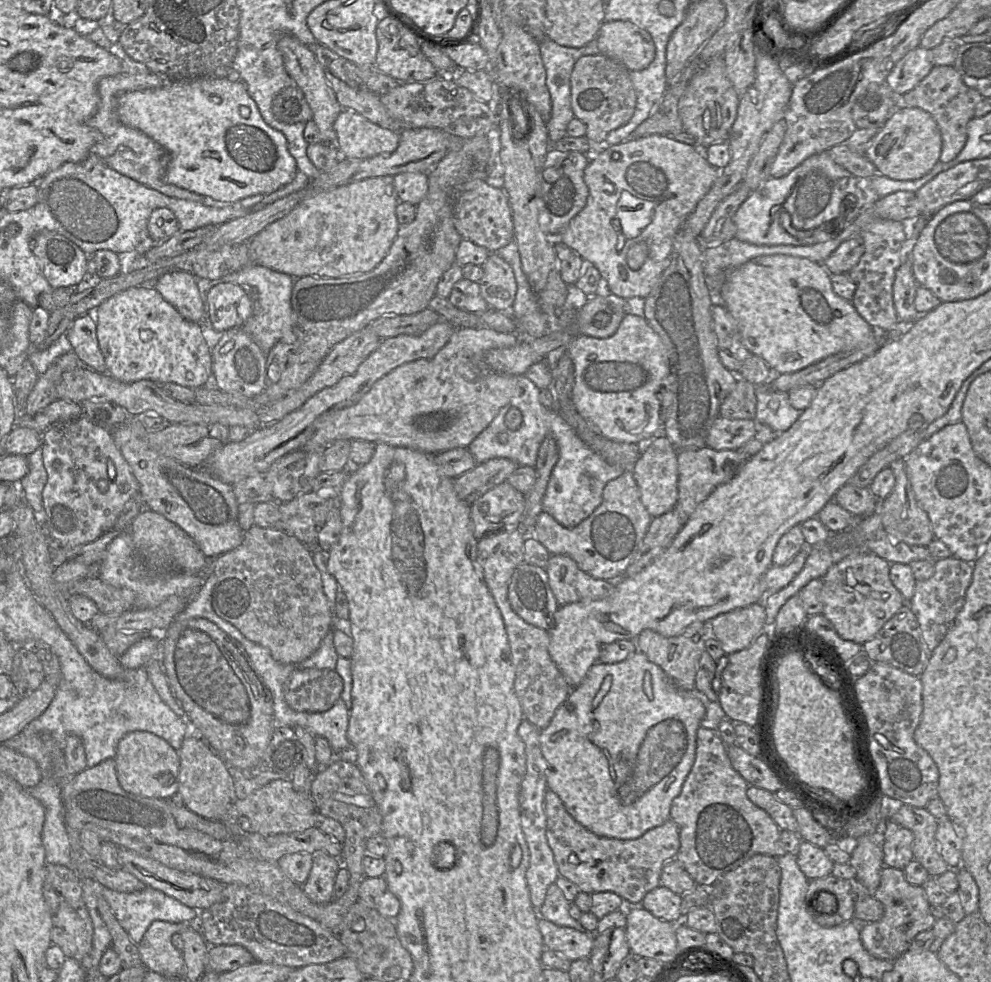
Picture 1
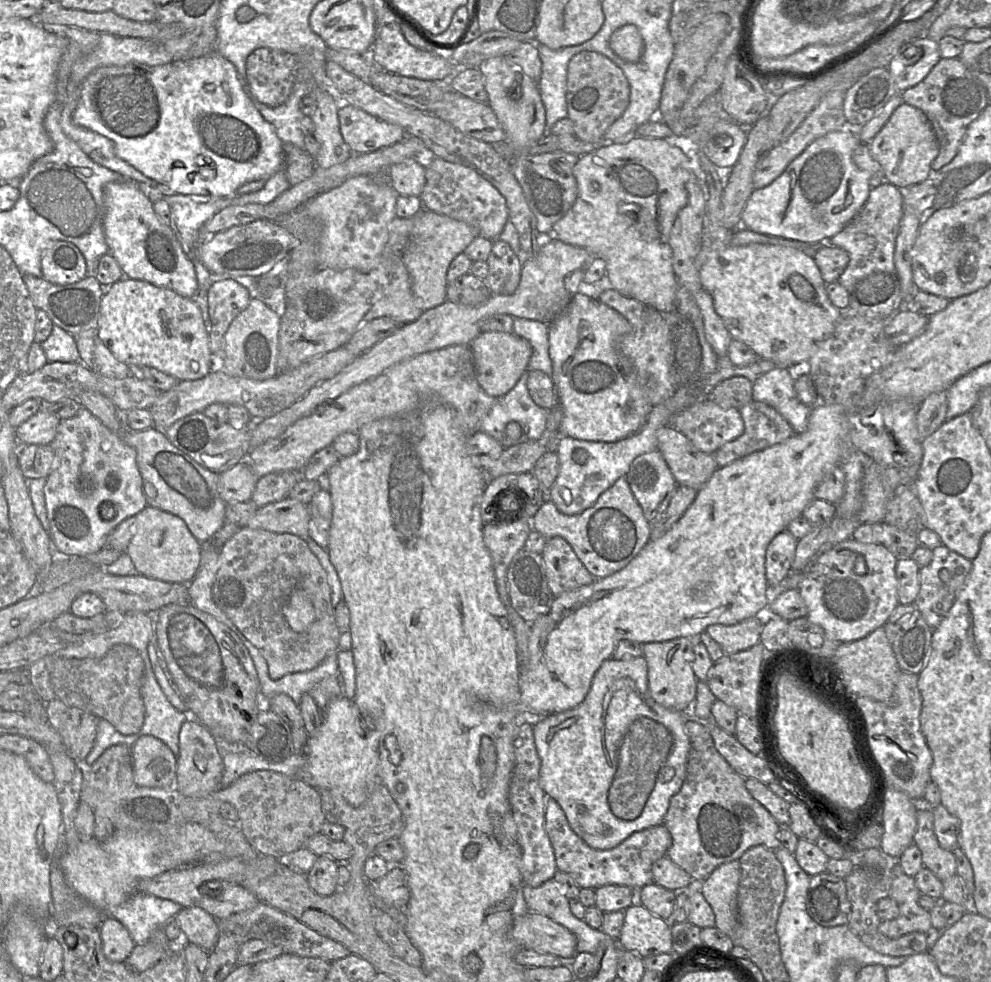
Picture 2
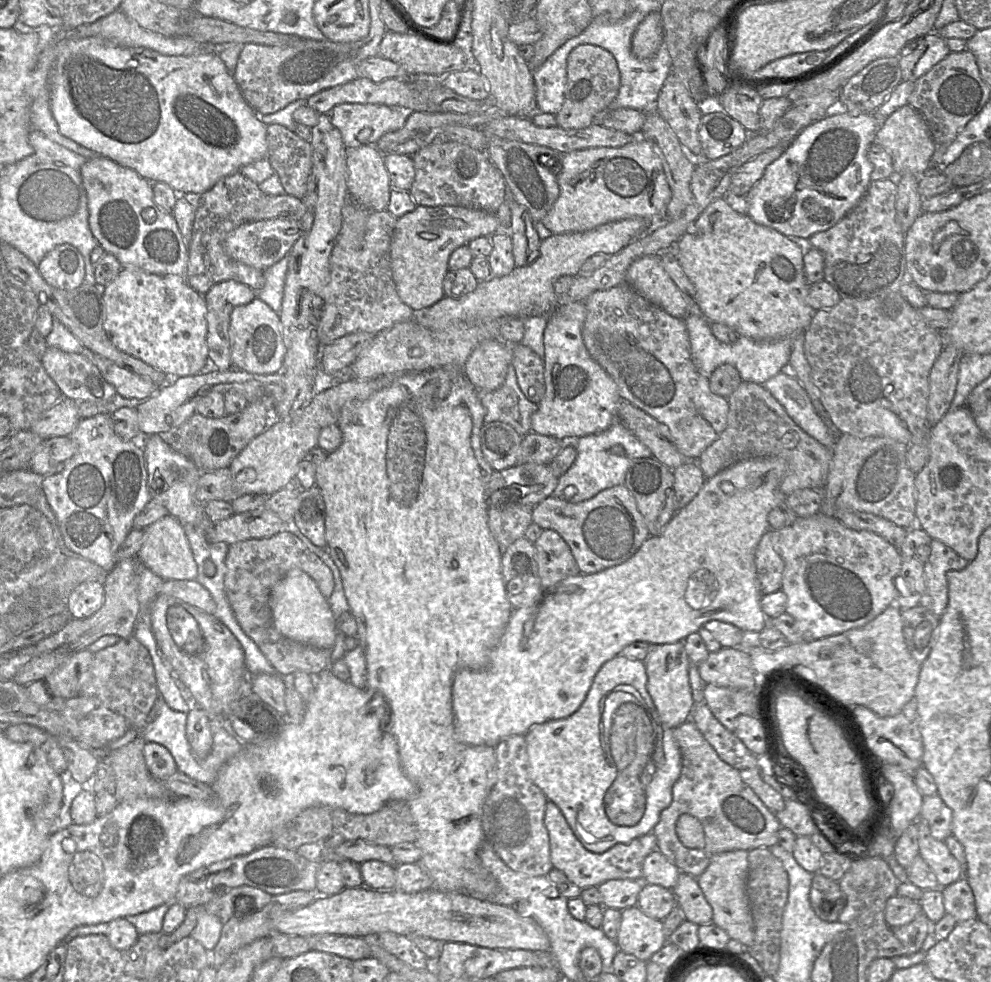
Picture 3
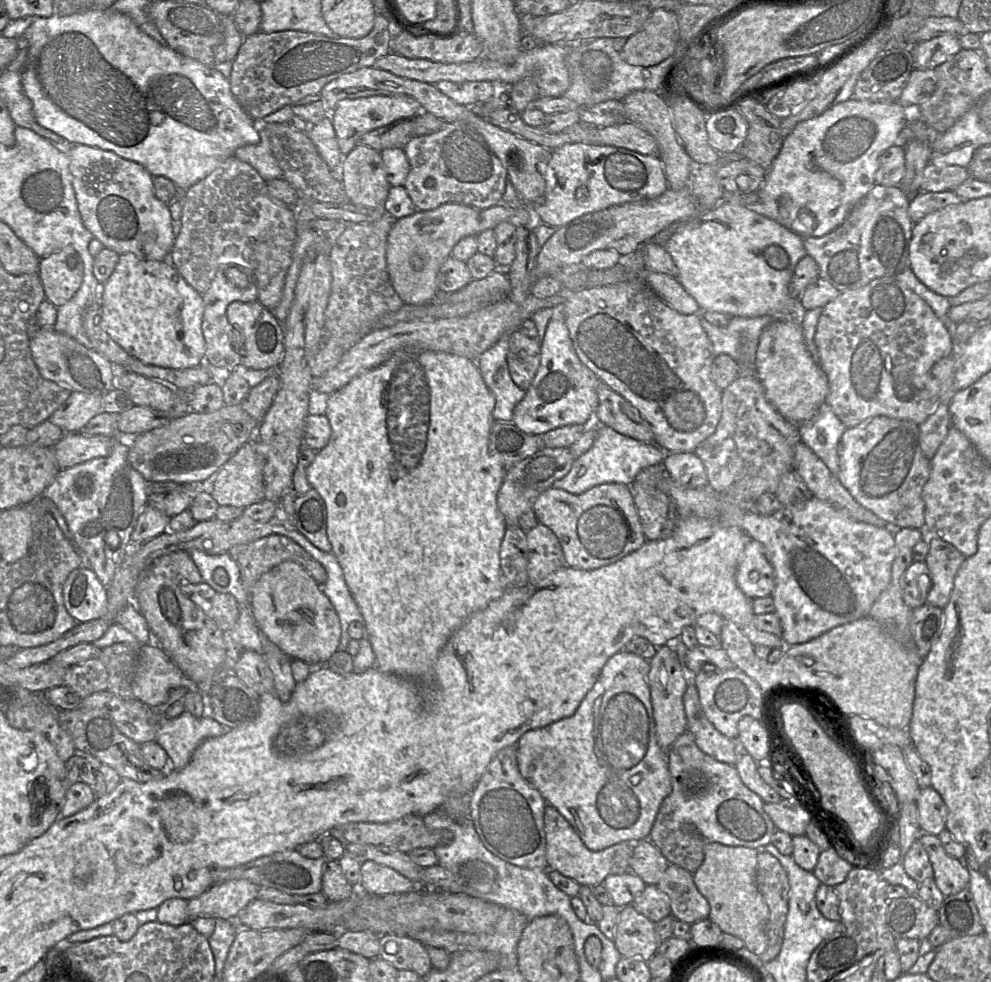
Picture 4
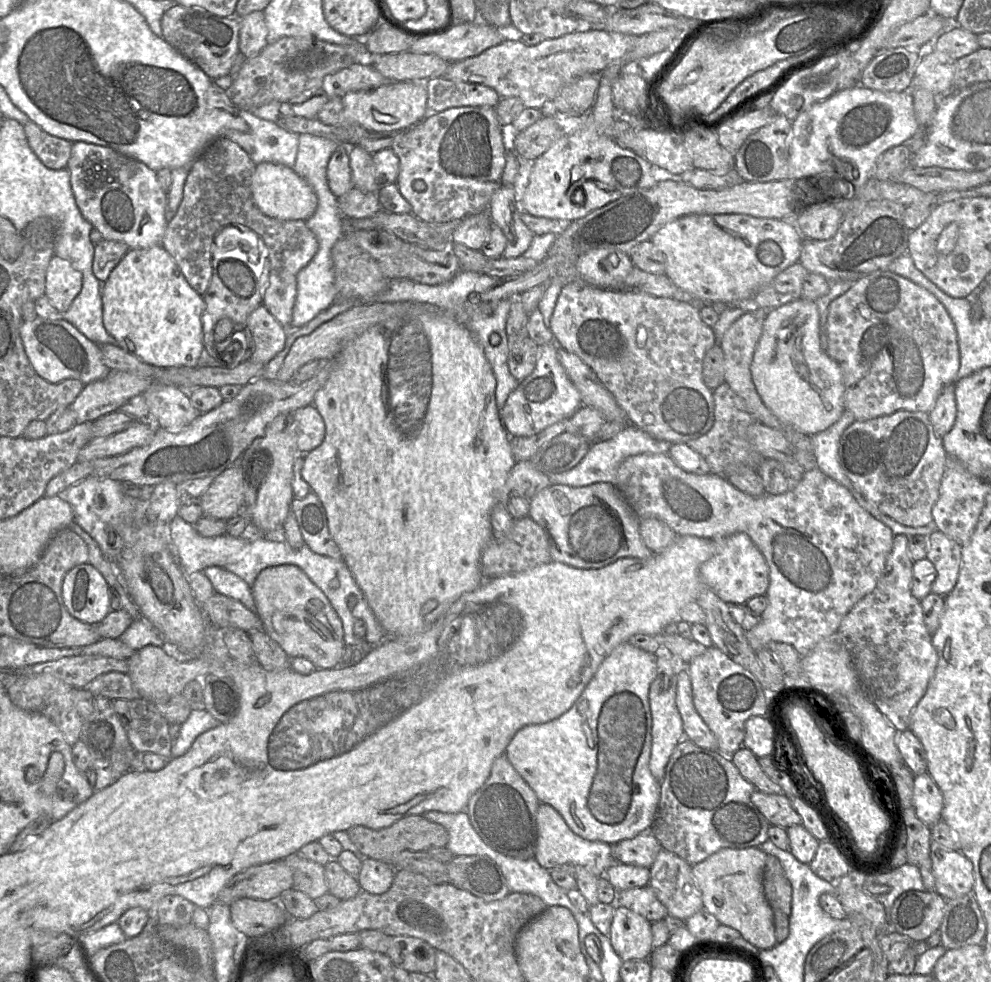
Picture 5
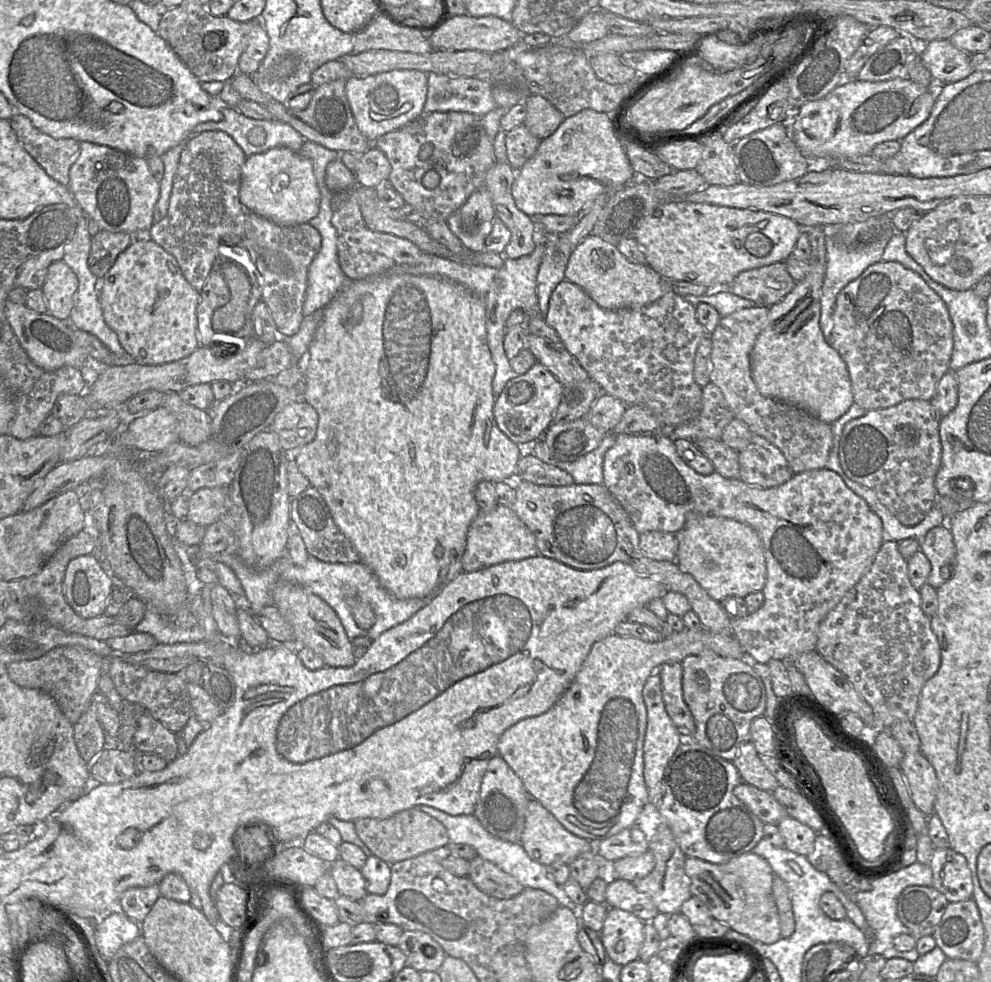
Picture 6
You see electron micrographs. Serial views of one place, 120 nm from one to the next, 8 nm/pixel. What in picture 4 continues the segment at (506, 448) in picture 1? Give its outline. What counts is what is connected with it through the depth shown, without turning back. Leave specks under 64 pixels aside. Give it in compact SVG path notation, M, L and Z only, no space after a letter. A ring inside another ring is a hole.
M508 336L502 337L477 360L483 379L495 397L494 421L513 422L516 405L526 391L513 381L508 367ZM598 424L597 428L599 432L592 448L575 460L569 473L555 482L553 487L580 495L601 484L619 483L630 486L641 470L663 463L666 458L667 452L656 443L641 442L606 425Z

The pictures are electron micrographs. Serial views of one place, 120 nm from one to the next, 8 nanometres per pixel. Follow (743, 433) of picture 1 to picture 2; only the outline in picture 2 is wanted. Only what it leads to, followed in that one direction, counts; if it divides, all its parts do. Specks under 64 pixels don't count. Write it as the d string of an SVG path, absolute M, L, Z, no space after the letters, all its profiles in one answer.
M711 397L675 413L668 426L681 432L698 450L708 454L713 454L744 432L740 412L734 408L722 408Z

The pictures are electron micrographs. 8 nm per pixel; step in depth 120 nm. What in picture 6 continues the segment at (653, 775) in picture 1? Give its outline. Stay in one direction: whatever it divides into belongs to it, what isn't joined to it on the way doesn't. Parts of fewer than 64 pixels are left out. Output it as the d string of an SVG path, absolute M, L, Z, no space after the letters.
M705 628L684 629L672 633L658 642L645 642L634 637L623 637L615 633L593 644L587 658L577 672L575 678L559 701L547 712L519 720L507 728L499 738L498 755L504 758L513 771L520 777L530 798L539 801L555 818L571 833L588 839L593 843L610 837L624 828L633 826L648 803L648 790L644 780L643 746L647 727L647 709L643 699L643 688L647 679L664 663L682 662L689 655L698 655L703 651L713 651L720 656L746 659L746 653L734 635L712 633Z

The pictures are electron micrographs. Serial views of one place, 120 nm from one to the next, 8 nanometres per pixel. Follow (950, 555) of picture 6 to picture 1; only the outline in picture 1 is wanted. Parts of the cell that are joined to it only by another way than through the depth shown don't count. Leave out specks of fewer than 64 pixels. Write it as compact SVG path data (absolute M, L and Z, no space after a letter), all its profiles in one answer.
M950 556L935 560L935 572L931 578L916 582L914 595L906 603L909 603L917 618L922 638L929 652L940 644L963 607L966 591L972 581L972 573L973 564Z

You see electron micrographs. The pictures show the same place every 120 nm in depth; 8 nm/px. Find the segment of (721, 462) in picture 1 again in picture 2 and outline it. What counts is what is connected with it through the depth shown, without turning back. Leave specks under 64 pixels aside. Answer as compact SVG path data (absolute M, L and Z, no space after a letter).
M672 426L657 431L657 450L663 455L677 485L700 490L719 468L713 454L698 450Z

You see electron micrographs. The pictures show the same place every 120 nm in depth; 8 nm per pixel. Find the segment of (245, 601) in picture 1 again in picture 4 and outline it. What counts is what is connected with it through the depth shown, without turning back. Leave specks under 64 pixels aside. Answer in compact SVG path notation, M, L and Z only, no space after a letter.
M269 535L251 542L236 556L244 588L250 593L258 579L285 561L300 564L318 585L327 581L327 571L300 545L288 537Z

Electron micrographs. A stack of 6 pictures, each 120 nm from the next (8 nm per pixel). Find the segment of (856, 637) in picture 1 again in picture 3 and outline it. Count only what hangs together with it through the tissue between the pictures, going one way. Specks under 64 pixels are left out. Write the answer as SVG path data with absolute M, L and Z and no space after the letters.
M819 512L810 517L797 517L791 525L773 531L772 541L776 551L780 554L785 564L781 588L787 595L787 607L785 613L791 615L796 622L800 624L800 631L803 635L804 642L812 642L828 636L841 634L851 629L860 628L876 618L889 606L895 605L898 596L896 578L899 575L903 558L895 546L878 534L870 531L857 531L847 528L835 517L829 517L822 512Z

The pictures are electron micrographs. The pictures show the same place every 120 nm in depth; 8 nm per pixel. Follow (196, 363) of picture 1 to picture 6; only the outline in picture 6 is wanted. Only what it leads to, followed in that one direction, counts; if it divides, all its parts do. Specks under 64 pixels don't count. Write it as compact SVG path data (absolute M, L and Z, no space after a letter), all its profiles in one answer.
M148 235L135 237L133 242L119 254L113 266L103 277L103 287L100 292L100 304L106 324L117 334L121 346L128 353L134 363L141 365L161 365L177 361L188 357L200 346L196 314L199 301L200 293L185 279L175 257L151 240Z

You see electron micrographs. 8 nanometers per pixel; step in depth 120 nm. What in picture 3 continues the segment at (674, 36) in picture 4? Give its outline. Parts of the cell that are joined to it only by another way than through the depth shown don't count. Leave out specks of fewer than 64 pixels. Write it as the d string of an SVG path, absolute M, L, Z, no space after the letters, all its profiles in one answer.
M660 12L645 16L631 38L631 52L640 60L653 58L664 43L664 30Z

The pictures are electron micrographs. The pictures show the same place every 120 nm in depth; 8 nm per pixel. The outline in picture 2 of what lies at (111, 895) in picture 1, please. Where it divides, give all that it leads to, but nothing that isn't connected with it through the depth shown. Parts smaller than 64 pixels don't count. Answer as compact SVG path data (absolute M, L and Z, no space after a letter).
M134 894L119 906L104 912L121 922L136 945L147 943L154 931L167 923L183 909L171 900L149 894Z

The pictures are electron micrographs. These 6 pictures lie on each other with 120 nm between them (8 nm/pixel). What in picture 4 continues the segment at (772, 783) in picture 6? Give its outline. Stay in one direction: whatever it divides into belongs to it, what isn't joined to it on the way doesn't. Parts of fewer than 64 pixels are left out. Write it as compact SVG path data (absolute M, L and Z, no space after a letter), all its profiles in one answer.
M744 752L735 764L735 768L743 783L763 800L764 803L777 803L782 800L779 793L770 787L758 772L758 763Z

